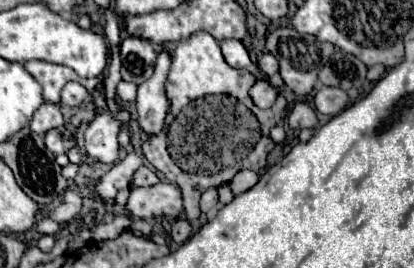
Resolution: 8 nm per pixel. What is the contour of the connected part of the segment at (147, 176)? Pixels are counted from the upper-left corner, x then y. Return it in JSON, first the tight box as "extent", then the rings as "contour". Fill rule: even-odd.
{"extent":[131,165,159,187],"contour":[[[145,165],[141,169],[137,169],[133,179],[131,179],[133,187],[149,187],[149,185],[155,185],[155,183],[159,183],[159,177],[155,175],[155,169],[145,167]]]}

